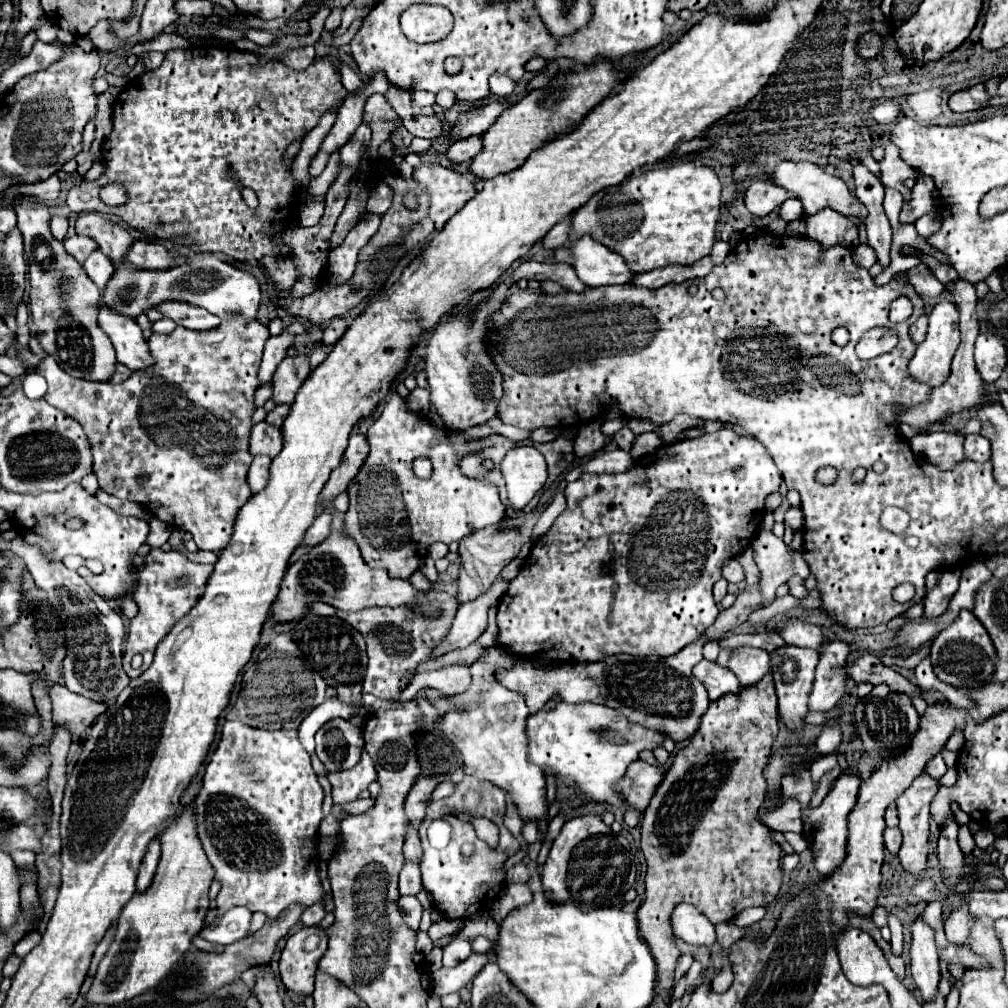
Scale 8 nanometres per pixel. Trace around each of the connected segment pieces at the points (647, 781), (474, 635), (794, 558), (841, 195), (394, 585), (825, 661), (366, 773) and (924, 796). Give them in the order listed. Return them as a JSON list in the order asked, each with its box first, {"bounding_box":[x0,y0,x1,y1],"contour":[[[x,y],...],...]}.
[{"bounding_box":[617,760,663,810],"contour":[[[637,760],[627,768],[625,776],[617,784],[617,790],[627,796],[629,806],[645,810],[661,780],[663,780],[661,766],[649,766],[647,762]]]},{"bounding_box":[431,578,509,660],"contour":[[[499,578],[491,586],[491,592],[487,592],[487,596],[479,596],[479,600],[459,606],[445,640],[431,652],[431,658],[437,660],[437,658],[445,656],[447,652],[467,648],[471,642],[475,642],[487,630],[487,610],[489,610],[489,606],[497,598],[501,598],[503,592],[507,592],[507,586],[509,586],[509,582]]]},{"bounding_box":[751,528,809,606],"contour":[[[761,528],[751,542],[753,558],[761,570],[763,578],[763,606],[771,604],[775,598],[775,590],[785,584],[791,576],[809,576],[807,562],[801,558],[801,554],[791,554],[787,544],[777,538],[771,530]]]},{"bounding_box":[771,160,867,222],"contour":[[[785,160],[777,166],[777,170],[771,174],[771,180],[779,186],[783,186],[785,190],[793,192],[799,196],[799,200],[803,202],[803,208],[807,214],[815,214],[821,208],[833,208],[843,216],[853,216],[859,218],[861,222],[865,222],[867,218],[867,208],[849,192],[847,184],[831,174],[825,174],[825,170],[821,170],[817,164],[811,162],[795,162],[795,160]]]},{"bounding_box":[271,512,437,624],"contour":[[[333,512],[333,530],[329,538],[315,546],[311,552],[301,556],[289,570],[281,582],[281,590],[273,602],[271,618],[277,624],[295,622],[309,614],[309,606],[313,602],[325,602],[339,610],[363,610],[369,606],[411,606],[411,604],[427,604],[427,614],[437,616],[437,604],[427,602],[427,592],[415,590],[409,580],[389,578],[387,572],[381,568],[369,568],[357,544],[343,534],[343,514]]]},{"bounding_box":[809,640,851,712],"contour":[[[831,640],[819,656],[813,692],[809,696],[809,710],[827,712],[831,710],[843,696],[847,684],[847,672],[843,668],[851,660],[851,646],[841,640]]]},{"bounding_box":[329,752,377,804],"contour":[[[363,752],[355,768],[329,774],[329,780],[333,786],[333,802],[345,804],[345,802],[357,800],[359,792],[365,790],[375,778],[377,778],[375,764],[371,764],[371,758],[367,756],[367,752]]]},{"bounding_box":[897,772,937,874],"contour":[[[923,772],[911,788],[899,796],[897,808],[899,808],[899,830],[903,834],[903,846],[899,850],[899,862],[909,874],[921,874],[927,868],[927,854],[929,854],[929,804],[933,796],[937,794],[937,780],[929,780],[929,776]]]}]

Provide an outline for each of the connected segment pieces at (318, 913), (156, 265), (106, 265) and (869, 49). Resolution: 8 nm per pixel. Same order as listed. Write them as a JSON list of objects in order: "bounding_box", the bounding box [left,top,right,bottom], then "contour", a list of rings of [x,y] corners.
[{"bounding_box":[301,904,325,926],"contour":[[[313,904],[313,906],[309,906],[309,908],[301,914],[301,924],[303,924],[303,926],[315,926],[315,924],[319,924],[319,922],[323,920],[323,916],[325,916],[323,904]]]},{"bounding_box":[125,238,173,270],"contour":[[[133,238],[133,244],[127,250],[125,260],[137,268],[147,268],[147,270],[167,270],[173,264],[171,254],[169,250],[165,250],[163,244],[143,238]]]},{"bounding_box":[83,250,115,288],"contour":[[[95,250],[95,252],[83,262],[83,270],[87,272],[87,276],[89,276],[99,288],[103,288],[103,286],[107,284],[107,280],[113,276],[115,266],[113,266],[113,262],[111,262],[107,256],[103,256],[99,250]]]},{"bounding_box":[857,32,881,58],"contour":[[[867,32],[857,40],[857,54],[861,58],[875,58],[881,50],[881,38],[875,32]]]}]

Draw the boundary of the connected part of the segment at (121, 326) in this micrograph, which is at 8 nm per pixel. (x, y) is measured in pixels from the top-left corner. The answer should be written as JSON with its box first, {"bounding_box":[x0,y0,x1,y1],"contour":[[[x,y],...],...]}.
{"bounding_box":[99,308,155,370],"contour":[[[99,308],[99,326],[111,338],[113,348],[117,352],[117,360],[125,364],[129,370],[141,370],[155,364],[149,344],[143,338],[139,324],[127,316],[119,316],[109,308]]]}

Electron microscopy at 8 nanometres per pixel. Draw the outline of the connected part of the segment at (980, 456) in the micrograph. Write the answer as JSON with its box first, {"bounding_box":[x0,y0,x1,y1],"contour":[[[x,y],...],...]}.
{"bounding_box":[965,434,991,462],"contour":[[[981,434],[965,436],[965,458],[973,462],[987,462],[991,458],[989,440],[983,438]]]}

